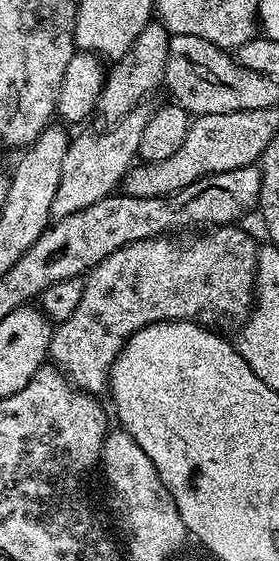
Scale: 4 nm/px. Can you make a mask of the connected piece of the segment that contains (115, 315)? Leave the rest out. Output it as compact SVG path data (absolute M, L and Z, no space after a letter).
M237 224L219 226L202 234L205 234L202 238L197 238L194 242L187 243L186 246L176 246L175 243L169 242L173 240L165 236L148 238L135 244L127 244L123 248L111 252L111 256L107 256L98 266L88 271L84 275L85 287L83 288L83 296L79 300L79 308L75 308L75 312L71 312L71 316L67 316L67 320L56 323L53 339L49 341L48 357L51 359L52 365L56 366L74 386L84 390L86 394L101 396L101 393L103 395L106 393L109 384L109 370L113 367L114 360L120 356L126 340L135 332L139 332L144 326L150 326L156 322L176 322L178 320L199 322L202 326L210 328L220 327L220 322L244 323L254 308L254 286L256 284L257 254L259 249L258 239L252 238L247 232L241 230L240 225Z

